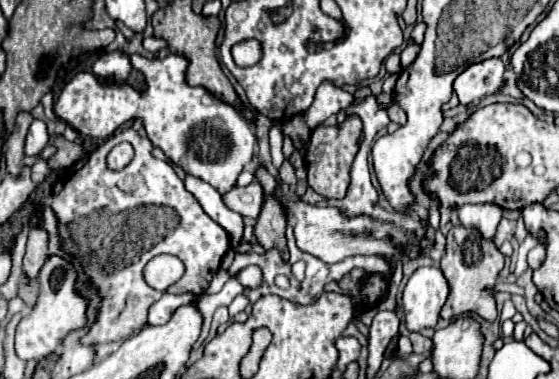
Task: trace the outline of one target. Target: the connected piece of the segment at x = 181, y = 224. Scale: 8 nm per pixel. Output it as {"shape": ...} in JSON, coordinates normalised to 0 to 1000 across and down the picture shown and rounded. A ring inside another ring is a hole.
{"shape":[[[225,340],[122,441],[93,499],[89,541],[107,583],[114,657],[143,678],[182,778],[175,842],[147,894],[150,910],[229,894],[265,858],[265,815],[290,784],[290,768],[272,763],[254,726],[272,678],[304,668],[333,704],[326,736],[304,752],[301,773],[343,768],[365,778],[401,668],[411,657],[408,615],[361,557],[347,515],[329,504],[329,478],[308,435],[279,420],[268,393],[272,377],[265,367],[254,367],[240,340]],[[218,372],[240,388],[240,414],[229,441],[200,451],[190,435],[190,414]],[[190,562],[204,573],[190,573]]]}

